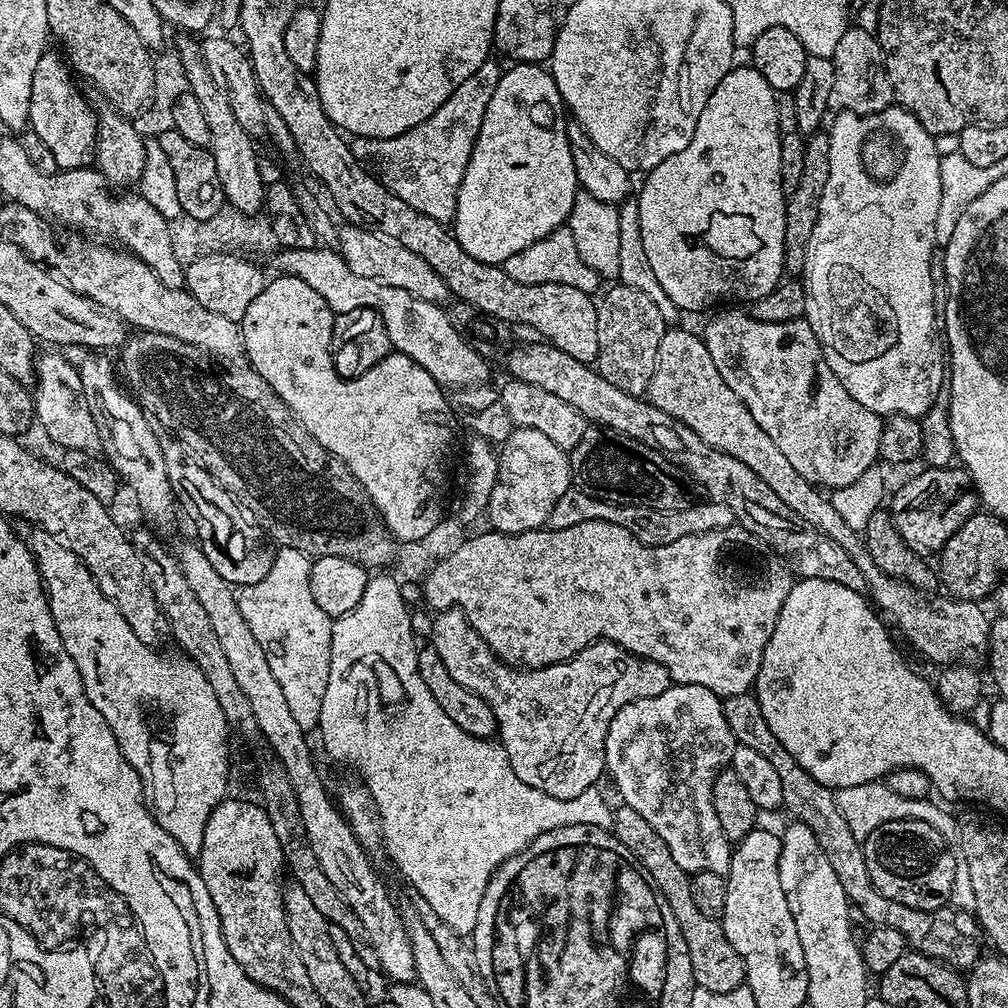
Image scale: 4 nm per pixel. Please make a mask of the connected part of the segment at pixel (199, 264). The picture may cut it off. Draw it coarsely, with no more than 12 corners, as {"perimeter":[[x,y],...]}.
{"perimeter":[[206,254],[184,270],[186,291],[237,322],[266,275],[240,254]]}

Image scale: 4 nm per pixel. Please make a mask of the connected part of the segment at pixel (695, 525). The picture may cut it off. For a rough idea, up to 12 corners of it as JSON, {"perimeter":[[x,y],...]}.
{"perimeter":[[573,486],[547,527],[605,520],[646,546],[736,523],[707,498],[689,508],[611,504]]}

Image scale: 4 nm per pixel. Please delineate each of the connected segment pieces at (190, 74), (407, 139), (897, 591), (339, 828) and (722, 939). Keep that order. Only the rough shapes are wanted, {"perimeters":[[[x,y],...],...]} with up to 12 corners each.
{"perimeters":[[[180,34],[187,91],[202,106],[230,207],[266,204],[257,141],[214,82],[199,39]],[[489,58],[414,130],[353,136],[354,158],[426,218],[451,225]],[[697,333],[658,346],[649,403],[746,462],[794,515],[844,547],[875,607],[939,666],[987,653],[990,616],[874,566],[722,382]],[[174,548],[258,730],[282,762],[322,874],[381,973],[417,979],[397,901],[316,769],[233,585]],[[625,803],[611,831],[659,888],[686,938],[695,987],[745,983],[723,923],[690,898],[691,875]]]}

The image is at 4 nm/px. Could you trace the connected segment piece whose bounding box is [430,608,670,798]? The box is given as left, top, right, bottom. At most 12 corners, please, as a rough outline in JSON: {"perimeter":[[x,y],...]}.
{"perimeter":[[460,608],[430,646],[494,710],[526,786],[578,798],[614,714],[666,666],[597,640],[560,664],[499,660]]}

